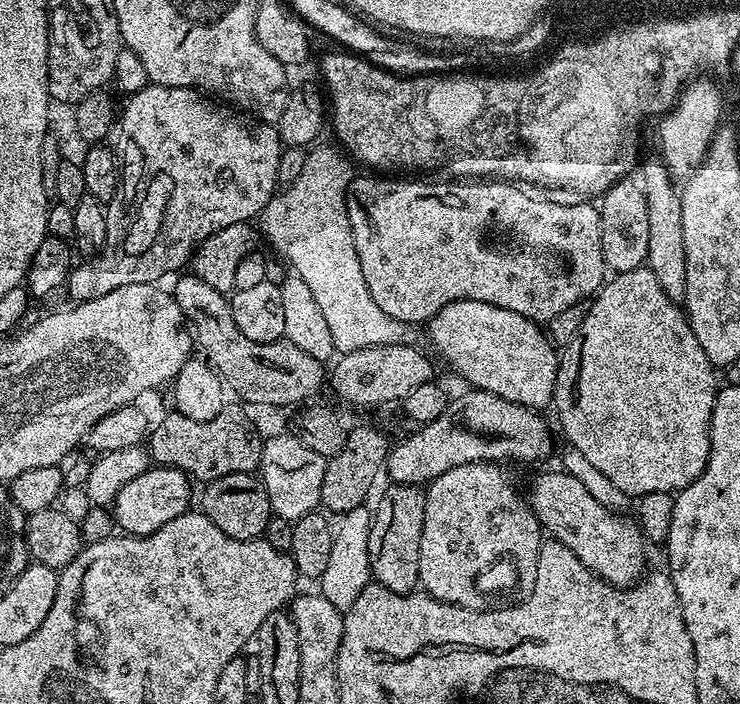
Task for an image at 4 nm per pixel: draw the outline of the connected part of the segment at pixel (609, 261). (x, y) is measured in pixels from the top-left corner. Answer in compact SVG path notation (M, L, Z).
M636 178L622 179L599 197L598 207L605 269L619 274L645 267L650 250L650 217L646 211L644 185Z

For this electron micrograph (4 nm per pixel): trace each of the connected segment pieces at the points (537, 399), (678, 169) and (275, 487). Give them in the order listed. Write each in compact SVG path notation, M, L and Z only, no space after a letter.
M455 300L438 314L427 321L428 336L440 356L465 380L465 385L481 388L490 394L498 394L498 398L506 398L506 402L521 404L527 408L544 410L553 403L556 394L556 375L560 369L558 348L549 337L549 333L537 321L526 318L514 310L506 310L502 306L494 306L490 302L477 300Z
M693 78L684 85L684 91L676 100L676 107L665 112L659 117L658 124L660 129L657 130L656 136L660 139L659 159L664 161L664 165L670 170L673 180L677 182L687 181L692 175L692 171L704 161L704 156L708 152L708 143L716 136L717 128L721 127L720 111L724 108L724 100L720 97L720 88L712 80L700 80L701 78Z
M288 432L264 440L258 477L269 496L271 515L295 522L321 507L322 478L326 478L328 461L318 450L310 450L299 436Z

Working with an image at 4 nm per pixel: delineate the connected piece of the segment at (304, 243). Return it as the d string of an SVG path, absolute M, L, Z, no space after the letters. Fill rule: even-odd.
M339 147L315 148L308 152L302 174L298 174L295 182L277 191L264 207L258 217L259 231L268 235L274 251L281 252L276 254L282 257L283 263L310 286L326 318L337 353L370 346L415 345L417 329L383 312L378 302L374 302L366 278L362 278L346 203L348 183L354 178L354 172L348 169L349 157Z

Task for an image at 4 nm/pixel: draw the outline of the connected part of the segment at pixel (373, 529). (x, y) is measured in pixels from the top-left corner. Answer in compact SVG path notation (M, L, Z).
M392 484L381 494L372 512L368 547L372 580L398 594L417 591L420 583L418 558L422 546L424 494L425 489L414 484Z

